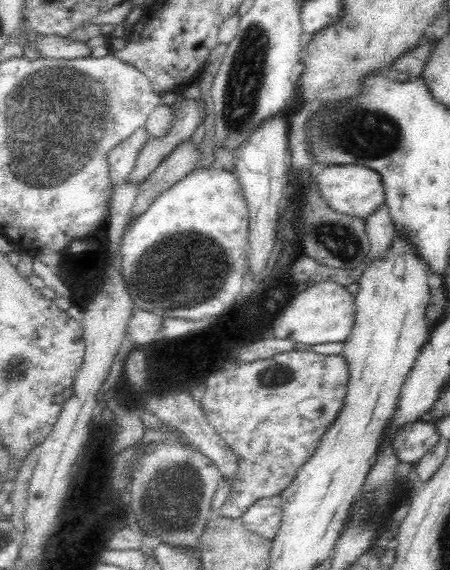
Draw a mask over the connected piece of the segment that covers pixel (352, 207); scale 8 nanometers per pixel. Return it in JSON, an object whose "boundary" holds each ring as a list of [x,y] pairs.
{"boundary":[[[327,164],[317,169],[312,177],[322,197],[330,208],[339,214],[346,214],[366,221],[385,204],[385,190],[378,171],[358,164]]]}

